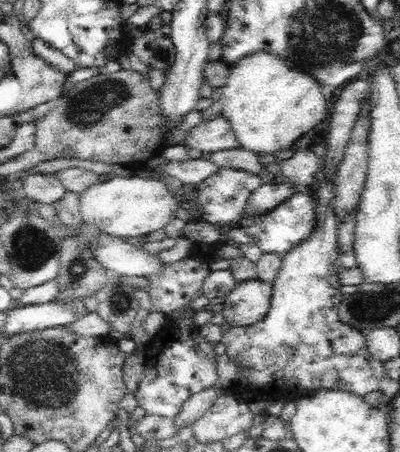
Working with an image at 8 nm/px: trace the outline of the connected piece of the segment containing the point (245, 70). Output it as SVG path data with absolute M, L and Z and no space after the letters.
M268 51L252 53L238 64L229 65L227 85L222 88L222 116L230 122L230 128L236 136L237 148L259 155L274 155L286 151L304 134L313 130L318 124L328 118L326 108L328 102L322 94L320 83L312 76L292 68L284 60Z

